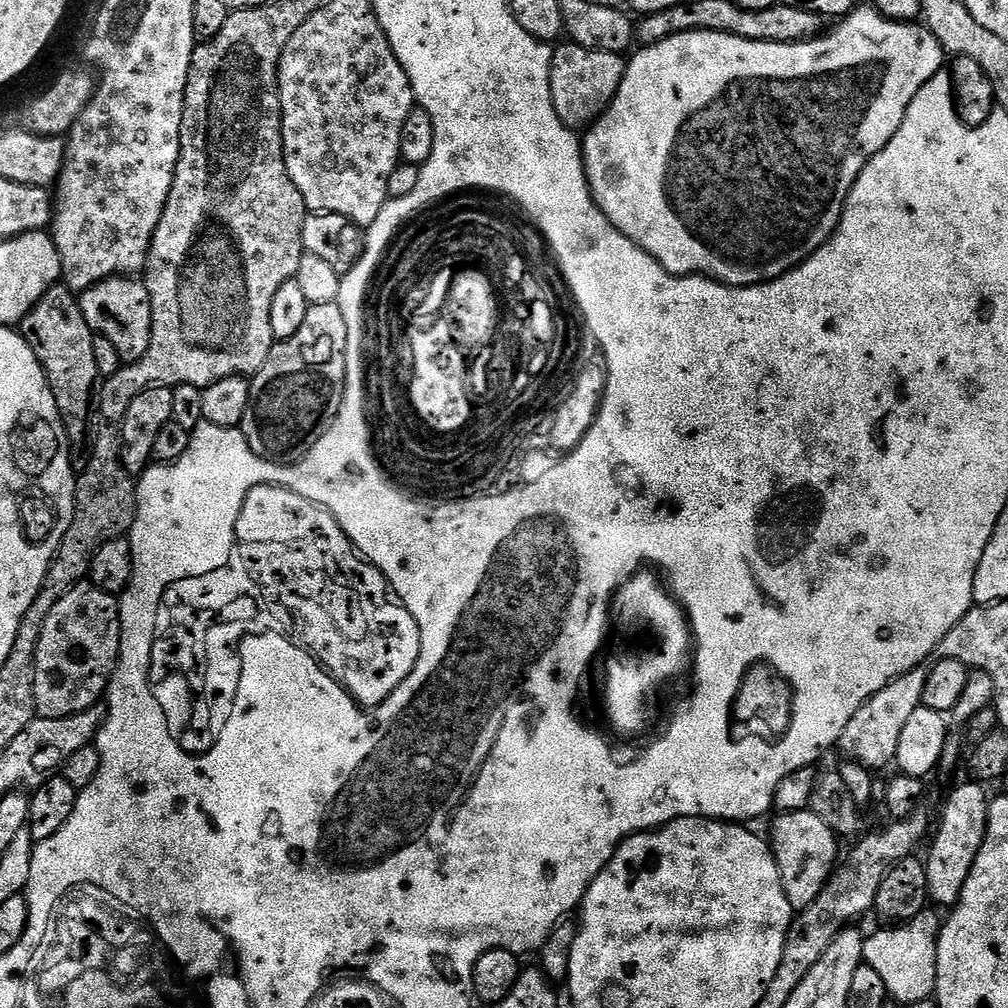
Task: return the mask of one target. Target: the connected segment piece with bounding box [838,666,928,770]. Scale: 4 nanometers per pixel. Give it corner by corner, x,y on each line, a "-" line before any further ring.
921,666
894,678
894,682
878,690
878,694
870,697
860,707
858,714
846,722
846,730
842,730
840,735
839,751
844,751
847,759
869,770
884,768
888,763
891,765
898,754
898,742
901,741
902,730
910,714
924,704
927,677
928,668

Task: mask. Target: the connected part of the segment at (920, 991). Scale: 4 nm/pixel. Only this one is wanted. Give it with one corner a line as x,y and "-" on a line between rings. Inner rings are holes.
931,910
919,912
913,920
905,924
897,924
891,929
892,936
884,936
880,940
880,961
878,975
886,982
886,990
893,1001
900,1004
920,1004
923,1000
931,1001
936,991
936,963
938,962
938,938
940,937
941,917
936,917

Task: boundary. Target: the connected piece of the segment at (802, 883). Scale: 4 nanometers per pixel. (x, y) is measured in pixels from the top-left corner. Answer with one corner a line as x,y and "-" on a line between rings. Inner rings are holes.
810,810
786,812
777,817
772,824
772,836
770,835
772,853
776,855
778,862
782,890
793,910
799,910
810,906
810,902
818,898
818,894
824,888
824,883
831,878
837,867
838,837
830,830
830,826
826,826
826,822
822,822
822,818
818,818

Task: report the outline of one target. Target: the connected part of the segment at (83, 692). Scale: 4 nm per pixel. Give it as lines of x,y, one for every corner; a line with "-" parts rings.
91,582
75,584
42,626
34,670
37,717
66,718
101,703
120,662
120,601

